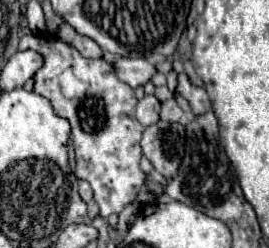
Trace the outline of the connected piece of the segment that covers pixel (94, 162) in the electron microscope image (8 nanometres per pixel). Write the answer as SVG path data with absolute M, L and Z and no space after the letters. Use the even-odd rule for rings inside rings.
M23 35L19 39L19 49L33 49L43 57L43 67L35 73L33 91L49 99L53 111L71 123L71 139L77 161L75 175L89 181L93 187L101 217L121 213L121 209L133 203L139 191L145 189L145 173L139 167L139 141L145 127L135 119L135 91L113 73L113 65L109 65L105 59L87 59L73 45L67 45L57 37L47 39L37 35ZM67 67L73 67L75 75L89 83L89 91L83 99L65 99L61 95L57 79Z

